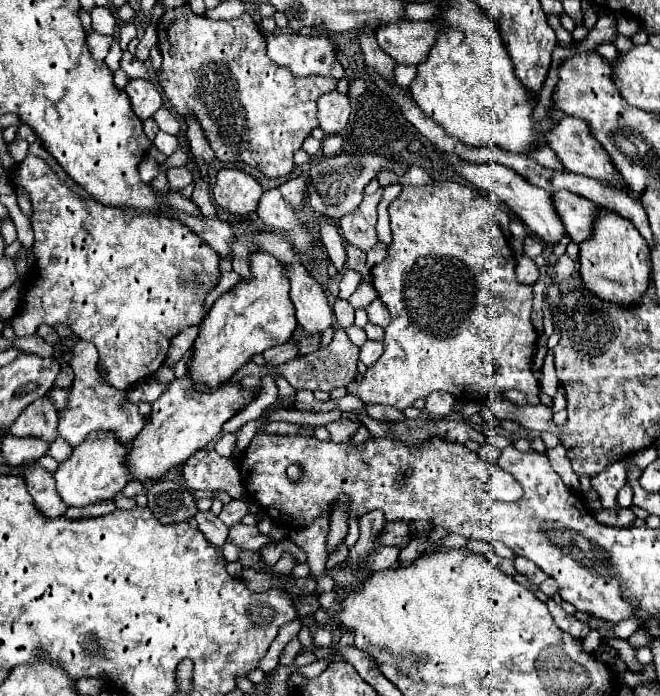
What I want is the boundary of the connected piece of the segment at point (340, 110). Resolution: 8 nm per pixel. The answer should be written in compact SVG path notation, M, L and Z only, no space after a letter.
M346 96L320 97L317 101L317 108L320 128L326 132L326 136L332 136L332 134L338 134L340 130L344 130L351 113L351 105Z

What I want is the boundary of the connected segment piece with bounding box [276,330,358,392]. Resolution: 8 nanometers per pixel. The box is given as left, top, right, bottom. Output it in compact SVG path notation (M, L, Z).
M334 330L334 338L324 350L316 350L312 354L294 358L294 360L286 362L284 366L278 366L276 370L288 380L288 384L294 390L310 390L310 392L324 390L324 392L330 392L334 388L348 386L350 382L354 382L356 362L358 362L358 346L354 346L350 342L350 338L346 336L344 330Z

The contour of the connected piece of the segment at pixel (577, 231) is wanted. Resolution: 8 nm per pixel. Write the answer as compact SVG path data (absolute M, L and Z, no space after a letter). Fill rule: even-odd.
M568 190L552 192L552 204L556 214L560 216L566 232L572 236L576 244L584 242L592 234L596 204Z

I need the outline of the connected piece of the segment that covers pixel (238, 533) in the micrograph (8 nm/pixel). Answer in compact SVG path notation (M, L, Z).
M236 524L230 528L230 540L236 546L244 546L252 552L260 552L266 544L274 544L274 540L270 540L268 536L258 532L258 526L244 526L244 524Z

